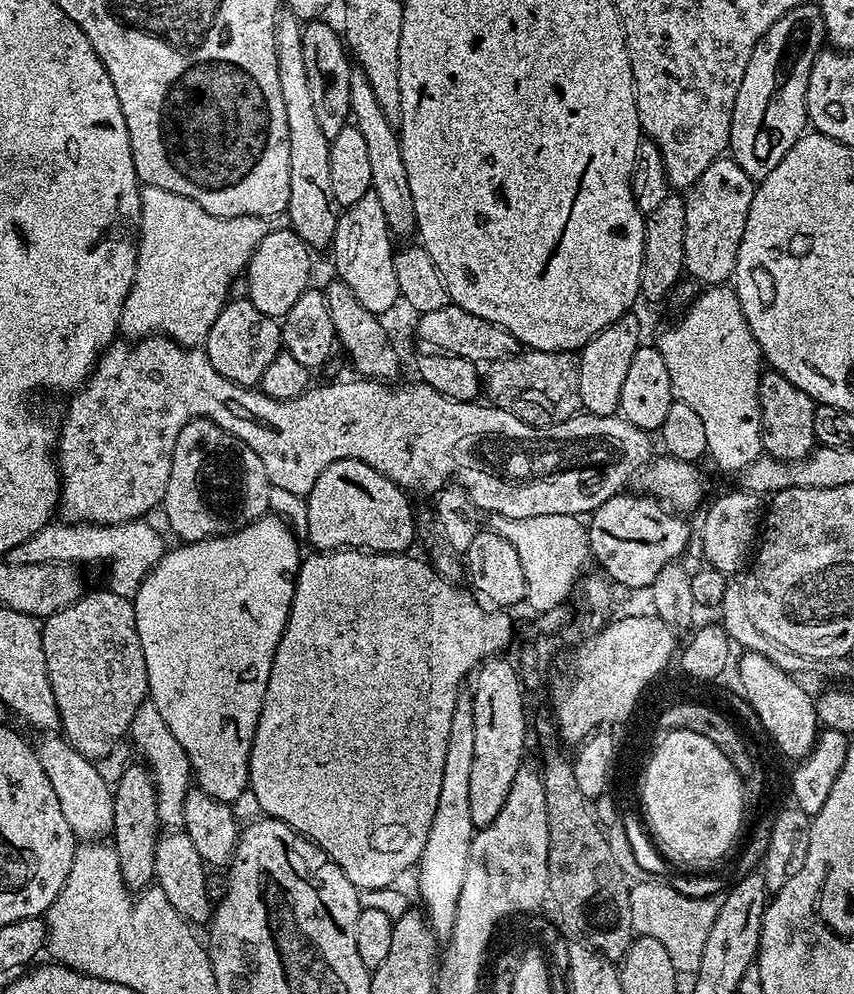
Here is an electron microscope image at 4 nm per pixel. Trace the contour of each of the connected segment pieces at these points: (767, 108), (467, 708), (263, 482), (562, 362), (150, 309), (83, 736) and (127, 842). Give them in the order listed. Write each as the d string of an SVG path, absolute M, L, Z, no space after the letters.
M805 2L794 10L787 12L782 19L772 24L768 35L763 36L759 46L754 50L750 62L746 66L746 74L742 78L742 86L738 88L738 98L734 102L734 114L730 126L728 146L731 159L746 172L754 182L767 179L774 166L782 162L786 150L798 142L798 138L805 135L808 123L808 79L812 63L819 51L821 41L824 42L824 16L820 12L820 5L816 2Z
M461 690L454 702L454 715L450 717L450 738L446 738L446 766L442 768L442 794L438 796L436 811L430 838L420 855L418 871L420 871L420 890L427 902L431 917L444 916L450 918L456 912L458 894L462 888L462 878L466 874L466 862L470 854L470 846L474 829L470 818L470 770L474 763L474 702L472 692Z
M201 418L190 421L178 434L170 466L170 482L166 482L162 509L164 508L164 516L168 519L173 534L177 536L177 541L197 544L200 540L240 532L248 524L263 518L268 512L271 489L266 466L262 466L262 458L258 458L258 454L254 454L254 450L250 450L250 446L232 435L229 429L220 428L211 420Z
M524 350L515 356L507 356L504 360L495 360L492 365L487 369L486 372L486 396L488 392L487 399L491 403L502 410L509 411L510 414L514 414L514 417L520 418L522 422L529 424L534 427L550 427L554 426L556 423L566 422L576 413L581 411L582 405L580 402L580 391L578 390L578 382L580 381L580 365L578 363L577 357L573 355L571 351L561 350L559 352L546 352L543 350Z
M153 184L141 187L140 190L140 247L136 253L136 277L132 283L132 289L128 292L128 297L124 303L124 309L120 315L120 332L128 336L144 336L147 332L165 332L169 341L175 342L180 346L200 346L208 339L210 326L214 326L214 320L223 310L225 304L230 299L228 287L231 286L232 280L241 279L242 273L247 269L252 255L254 254L259 243L271 232L274 224L267 216L215 216L198 206L190 198L182 198L170 190L162 190Z
M111 590L104 592L92 592L89 596L81 595L72 604L58 610L52 616L43 621L40 633L42 634L42 650L46 650L46 674L50 678L50 690L54 692L54 702L56 703L58 714L60 715L60 728L62 735L68 744L78 754L82 754L93 762L100 762L103 756L108 756L120 744L120 739L129 735L129 728L132 719L136 717L137 710L146 702L148 696L148 675L146 674L146 658L142 654L142 642L138 638L138 626L136 625L136 615L134 614L134 603L127 596L119 596Z
M143 763L130 765L120 776L113 789L112 844L116 849L123 880L132 890L144 887L155 877L156 846L161 827L159 790L151 769Z

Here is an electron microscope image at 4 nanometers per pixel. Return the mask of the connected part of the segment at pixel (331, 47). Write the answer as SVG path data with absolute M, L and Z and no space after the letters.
M324 20L309 21L303 27L304 41L302 42L302 58L306 62L306 79L310 81L310 95L314 97L314 115L318 117L318 127L328 141L332 141L349 123L352 115L350 106L350 74L354 71L348 60L344 57L344 48L340 45L340 38L335 30Z

